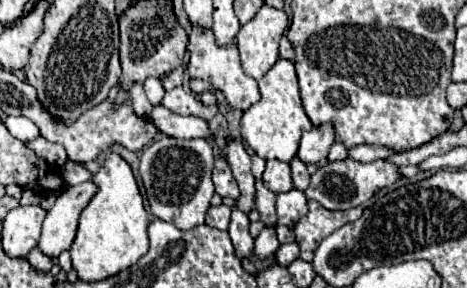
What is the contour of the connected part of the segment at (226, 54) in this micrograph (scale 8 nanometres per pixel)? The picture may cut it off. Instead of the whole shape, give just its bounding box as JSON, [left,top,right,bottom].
[188,26,260,110]

